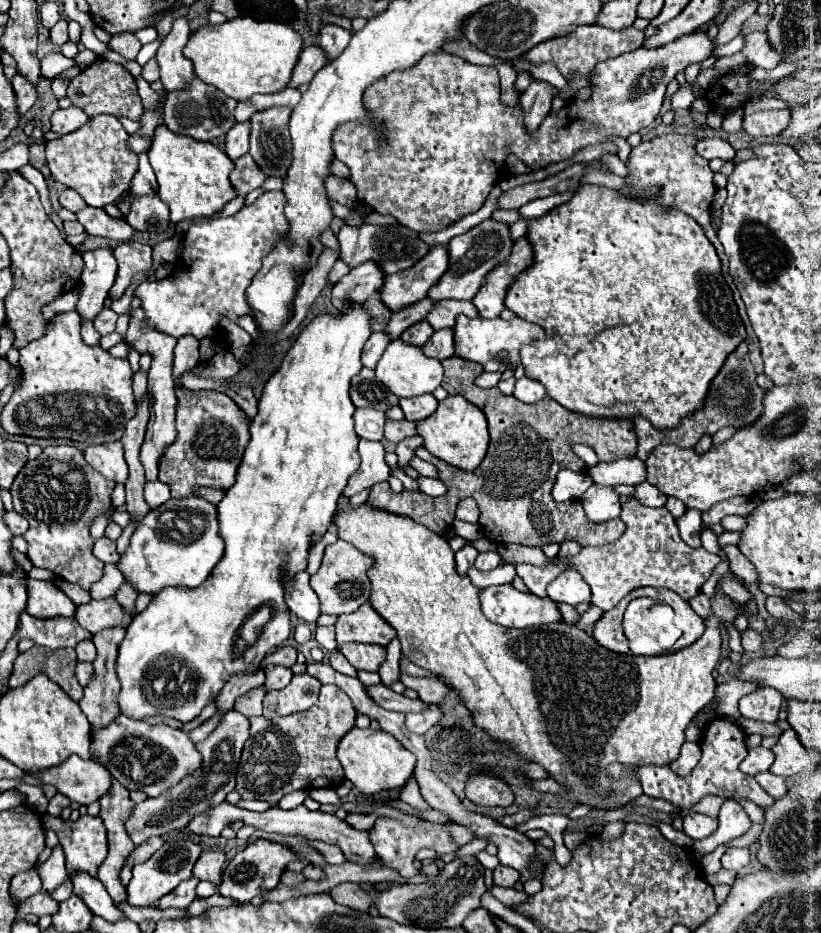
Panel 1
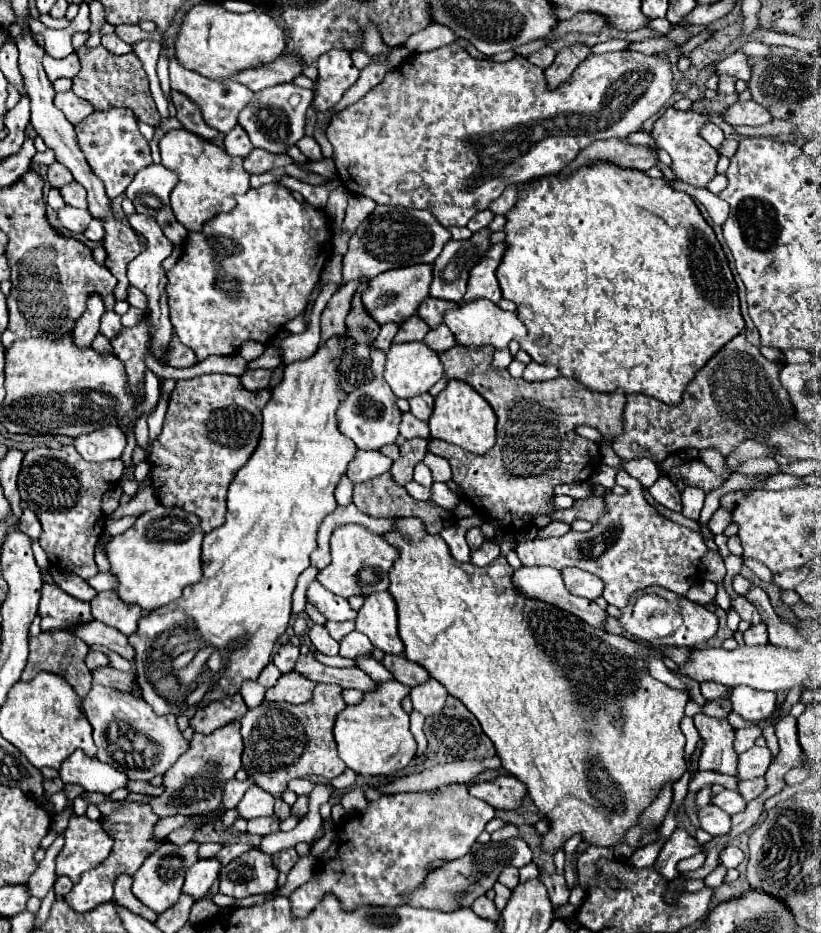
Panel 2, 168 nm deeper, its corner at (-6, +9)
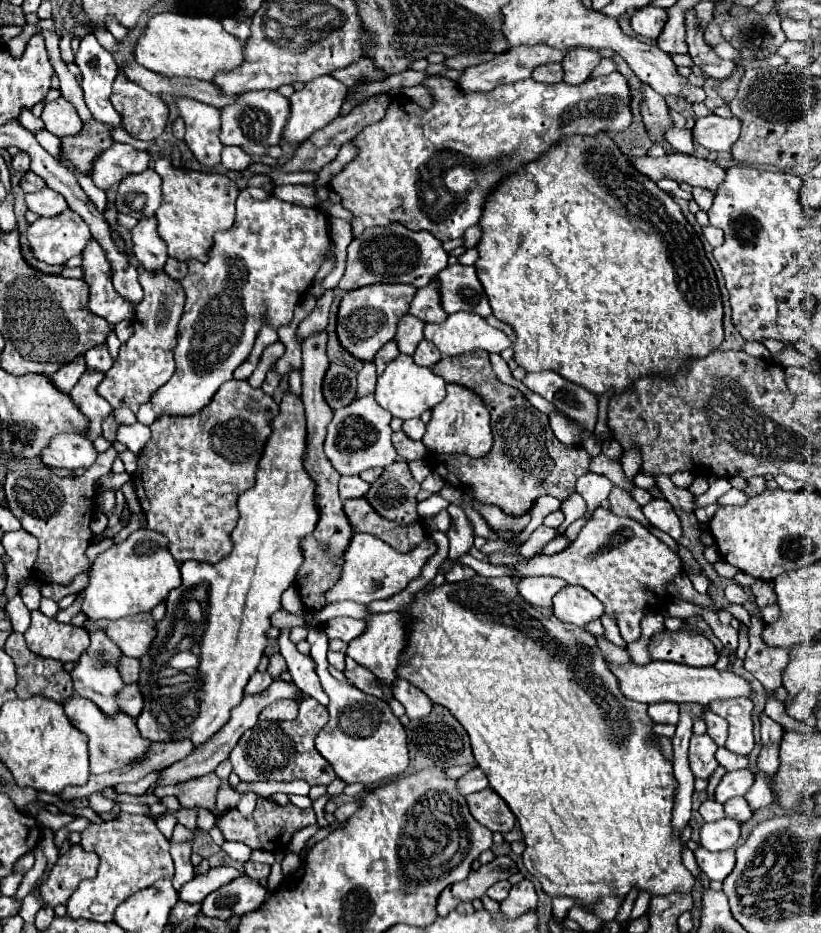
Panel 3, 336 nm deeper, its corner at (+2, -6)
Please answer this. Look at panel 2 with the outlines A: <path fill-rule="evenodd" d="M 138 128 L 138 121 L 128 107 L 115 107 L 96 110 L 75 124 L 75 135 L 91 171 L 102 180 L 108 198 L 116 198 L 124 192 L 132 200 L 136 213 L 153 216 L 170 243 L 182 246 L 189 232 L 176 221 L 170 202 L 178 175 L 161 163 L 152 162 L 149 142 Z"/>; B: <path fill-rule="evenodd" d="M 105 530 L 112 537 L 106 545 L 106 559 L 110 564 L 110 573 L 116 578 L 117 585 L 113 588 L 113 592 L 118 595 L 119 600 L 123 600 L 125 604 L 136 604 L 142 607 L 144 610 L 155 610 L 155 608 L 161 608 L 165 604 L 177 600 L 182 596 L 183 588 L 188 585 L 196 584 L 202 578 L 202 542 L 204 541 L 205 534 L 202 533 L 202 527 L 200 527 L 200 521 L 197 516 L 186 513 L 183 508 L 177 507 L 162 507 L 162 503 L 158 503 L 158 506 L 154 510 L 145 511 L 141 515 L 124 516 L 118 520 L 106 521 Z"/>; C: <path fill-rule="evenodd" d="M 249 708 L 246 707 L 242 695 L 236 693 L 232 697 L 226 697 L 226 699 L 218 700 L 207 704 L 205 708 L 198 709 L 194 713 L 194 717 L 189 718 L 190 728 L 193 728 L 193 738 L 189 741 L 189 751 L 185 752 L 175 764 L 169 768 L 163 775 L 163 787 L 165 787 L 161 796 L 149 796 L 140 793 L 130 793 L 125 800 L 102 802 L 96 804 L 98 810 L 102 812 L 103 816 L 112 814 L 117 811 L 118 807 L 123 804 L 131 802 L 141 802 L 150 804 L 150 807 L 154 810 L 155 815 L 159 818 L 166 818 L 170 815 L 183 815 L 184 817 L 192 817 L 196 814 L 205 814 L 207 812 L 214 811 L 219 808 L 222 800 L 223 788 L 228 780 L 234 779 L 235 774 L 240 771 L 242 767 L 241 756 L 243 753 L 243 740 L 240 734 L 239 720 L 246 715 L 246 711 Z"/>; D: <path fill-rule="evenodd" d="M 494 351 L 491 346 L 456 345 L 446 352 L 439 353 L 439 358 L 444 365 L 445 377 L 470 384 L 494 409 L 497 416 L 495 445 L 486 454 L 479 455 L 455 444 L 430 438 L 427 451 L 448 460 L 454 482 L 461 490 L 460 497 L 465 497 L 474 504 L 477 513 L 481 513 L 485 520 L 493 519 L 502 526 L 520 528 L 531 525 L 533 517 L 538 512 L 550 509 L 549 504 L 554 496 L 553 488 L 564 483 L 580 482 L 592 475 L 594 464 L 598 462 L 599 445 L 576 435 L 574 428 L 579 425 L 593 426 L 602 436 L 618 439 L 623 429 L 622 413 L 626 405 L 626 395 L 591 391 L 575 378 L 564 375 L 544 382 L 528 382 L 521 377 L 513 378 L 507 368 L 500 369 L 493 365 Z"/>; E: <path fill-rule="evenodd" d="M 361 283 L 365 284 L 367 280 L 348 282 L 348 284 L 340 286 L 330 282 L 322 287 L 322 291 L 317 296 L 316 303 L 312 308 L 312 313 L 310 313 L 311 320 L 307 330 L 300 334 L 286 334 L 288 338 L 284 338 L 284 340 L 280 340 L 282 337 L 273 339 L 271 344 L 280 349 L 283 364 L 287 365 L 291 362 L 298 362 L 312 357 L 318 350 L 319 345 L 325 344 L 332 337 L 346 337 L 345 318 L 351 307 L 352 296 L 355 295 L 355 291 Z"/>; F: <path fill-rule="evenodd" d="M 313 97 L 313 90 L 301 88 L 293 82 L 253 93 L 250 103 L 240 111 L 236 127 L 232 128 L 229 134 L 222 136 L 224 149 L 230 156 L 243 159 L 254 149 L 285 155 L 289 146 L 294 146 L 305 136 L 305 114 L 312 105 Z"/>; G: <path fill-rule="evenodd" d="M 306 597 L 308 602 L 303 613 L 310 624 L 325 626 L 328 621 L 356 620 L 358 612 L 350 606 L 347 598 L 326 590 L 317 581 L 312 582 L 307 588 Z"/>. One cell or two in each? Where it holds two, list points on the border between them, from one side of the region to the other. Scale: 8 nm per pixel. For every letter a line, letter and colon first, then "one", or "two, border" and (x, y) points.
A: two, border (152, 163), (142, 167), (133, 176), (126, 186), (125, 192)
B: two, border (139, 515), (128, 529), (112, 537)
C: two, border (238, 721), (230, 721), (207, 734), (194, 733)
D: one
E: two, border (340, 286), (329, 298), (320, 314), (319, 344)
F: two, border (237, 125), (243, 129), (254, 148)
G: two, border (308, 601), (312, 602), (328, 620)

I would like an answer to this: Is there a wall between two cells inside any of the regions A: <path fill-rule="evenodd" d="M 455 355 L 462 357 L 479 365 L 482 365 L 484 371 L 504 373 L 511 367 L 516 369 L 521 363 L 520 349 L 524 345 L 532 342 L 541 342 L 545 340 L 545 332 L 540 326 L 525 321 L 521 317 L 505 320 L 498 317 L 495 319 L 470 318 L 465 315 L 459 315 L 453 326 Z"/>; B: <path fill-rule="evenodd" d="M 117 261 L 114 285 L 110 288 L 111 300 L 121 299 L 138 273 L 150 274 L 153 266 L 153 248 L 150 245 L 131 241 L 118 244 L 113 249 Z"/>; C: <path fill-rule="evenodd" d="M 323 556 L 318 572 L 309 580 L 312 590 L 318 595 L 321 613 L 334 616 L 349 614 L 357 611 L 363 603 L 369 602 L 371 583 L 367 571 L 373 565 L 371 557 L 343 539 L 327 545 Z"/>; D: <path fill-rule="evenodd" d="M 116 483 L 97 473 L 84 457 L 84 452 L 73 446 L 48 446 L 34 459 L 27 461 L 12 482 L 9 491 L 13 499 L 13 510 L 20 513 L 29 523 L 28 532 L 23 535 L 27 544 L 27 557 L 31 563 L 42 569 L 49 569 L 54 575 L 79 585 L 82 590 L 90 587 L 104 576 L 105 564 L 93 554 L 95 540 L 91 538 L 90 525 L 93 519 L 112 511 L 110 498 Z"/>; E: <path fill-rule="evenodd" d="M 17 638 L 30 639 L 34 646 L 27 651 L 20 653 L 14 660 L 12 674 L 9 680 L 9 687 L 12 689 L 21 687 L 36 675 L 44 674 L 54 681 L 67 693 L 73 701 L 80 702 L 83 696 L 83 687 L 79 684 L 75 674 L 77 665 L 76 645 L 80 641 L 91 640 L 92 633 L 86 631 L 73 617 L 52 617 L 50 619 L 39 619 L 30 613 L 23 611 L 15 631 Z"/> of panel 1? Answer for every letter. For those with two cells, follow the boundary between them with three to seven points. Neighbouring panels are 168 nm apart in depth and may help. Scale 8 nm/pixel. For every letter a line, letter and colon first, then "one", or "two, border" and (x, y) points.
A: one
B: one
C: one
D: one
E: two, border (34, 644), (50, 649), (74, 648)

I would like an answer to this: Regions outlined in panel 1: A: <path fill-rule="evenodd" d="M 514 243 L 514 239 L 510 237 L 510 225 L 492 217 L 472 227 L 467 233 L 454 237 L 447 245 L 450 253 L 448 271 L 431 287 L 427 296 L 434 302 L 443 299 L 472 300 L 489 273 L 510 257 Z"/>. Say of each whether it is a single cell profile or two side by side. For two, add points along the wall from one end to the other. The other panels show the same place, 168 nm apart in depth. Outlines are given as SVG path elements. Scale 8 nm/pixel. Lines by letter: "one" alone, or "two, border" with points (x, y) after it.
A: one

